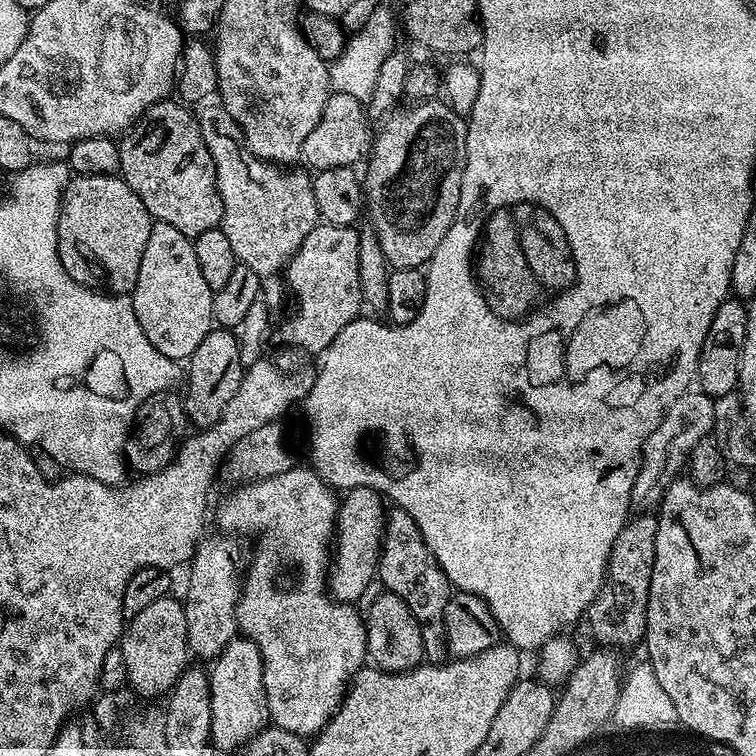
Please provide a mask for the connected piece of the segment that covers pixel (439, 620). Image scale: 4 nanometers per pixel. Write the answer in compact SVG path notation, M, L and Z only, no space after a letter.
M393 507L387 513L384 522L384 543L380 546L378 580L387 591L402 598L402 602L410 606L414 618L420 623L427 663L445 663L449 650L444 633L444 615L446 602L451 598L454 589L444 571L436 565L436 560L430 554L422 538L422 530L418 530L418 522L414 522L414 518L406 514L406 510L398 507Z

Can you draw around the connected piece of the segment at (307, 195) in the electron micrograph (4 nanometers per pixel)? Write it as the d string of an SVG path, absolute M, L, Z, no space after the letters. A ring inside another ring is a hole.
M212 102L198 112L202 138L210 150L210 158L214 158L214 170L216 171L216 185L218 194L222 198L222 218L220 227L230 241L230 247L234 250L239 263L250 266L262 278L268 278L275 272L283 273L287 269L293 254L306 242L306 234L314 230L320 215L318 206L314 202L314 190L312 189L312 176L307 171L292 172L296 170L285 170L283 167L269 164L266 160L259 160L244 147L244 135L230 118L230 114L219 103Z

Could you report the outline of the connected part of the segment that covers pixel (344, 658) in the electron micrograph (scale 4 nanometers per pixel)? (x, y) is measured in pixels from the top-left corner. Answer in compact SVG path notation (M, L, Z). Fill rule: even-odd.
M297 466L278 474L274 478L251 481L233 494L229 500L224 500L220 504L220 509L215 509L214 520L225 528L225 533L241 532L244 536L260 536L260 549L256 552L256 557L252 560L252 565L246 568L246 575L242 580L240 589L240 601L236 607L236 626L239 635L245 636L247 640L253 640L262 654L262 670L264 671L264 689L266 690L266 702L268 703L268 714L271 723L282 730L290 730L295 736L305 738L315 737L317 732L321 732L330 722L330 718L336 713L344 696L348 693L348 686L353 678L365 667L368 660L368 626L363 615L355 612L353 605L348 602L341 602L330 595L326 585L330 580L330 549L334 544L336 535L336 509L338 507L337 493L331 488L322 477L314 471L311 466ZM283 564L293 564L296 567L296 585L293 588L279 588L276 579L280 576L280 567Z

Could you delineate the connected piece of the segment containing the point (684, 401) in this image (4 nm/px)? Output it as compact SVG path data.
M689 390L672 403L670 410L666 410L662 422L658 422L654 434L650 434L650 438L644 443L638 478L632 491L632 503L637 509L652 510L659 505L664 491L687 465L688 455L692 453L694 446L698 446L698 442L712 432L715 406L713 397L699 390Z

